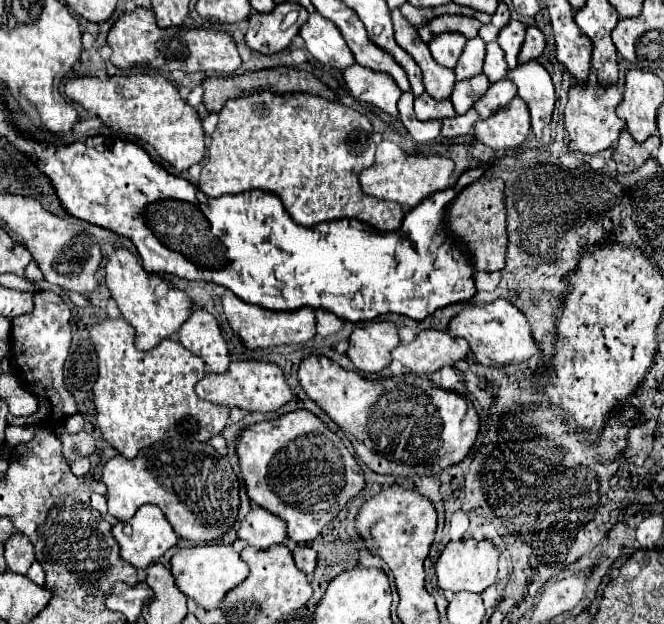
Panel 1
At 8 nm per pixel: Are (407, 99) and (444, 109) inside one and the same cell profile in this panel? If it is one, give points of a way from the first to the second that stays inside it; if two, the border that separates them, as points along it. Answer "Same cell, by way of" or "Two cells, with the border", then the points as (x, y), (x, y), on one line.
Two cells, with the border (415, 98), (413, 110), (415, 111), (416, 119), (419, 119), (420, 121), (431, 121), (434, 119), (442, 120)

